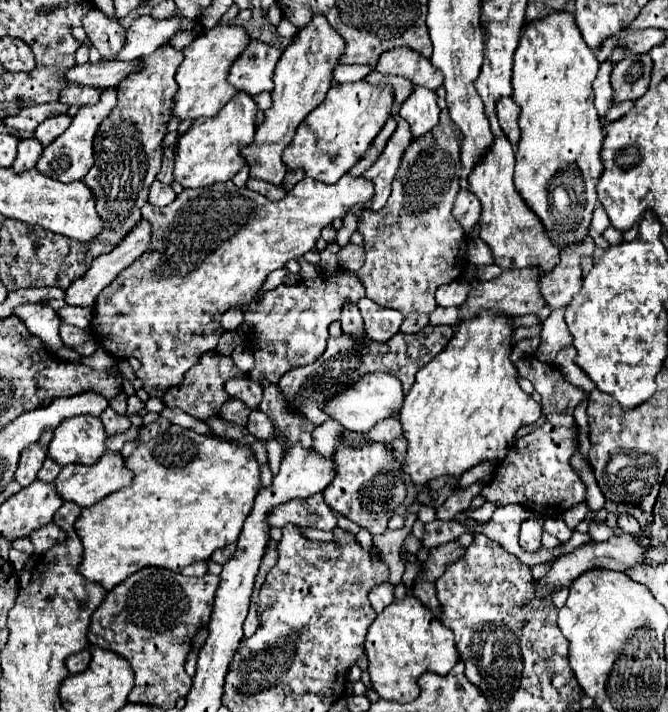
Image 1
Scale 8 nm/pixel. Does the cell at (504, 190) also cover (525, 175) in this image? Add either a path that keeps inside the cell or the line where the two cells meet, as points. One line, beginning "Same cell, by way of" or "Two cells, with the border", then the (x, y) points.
Two cells, with the border (515, 147), (513, 181), (520, 196), (522, 196), (526, 204), (529, 205), (530, 210), (533, 210), (537, 216)

